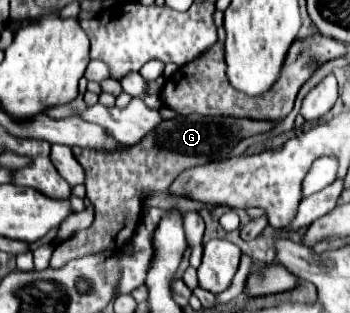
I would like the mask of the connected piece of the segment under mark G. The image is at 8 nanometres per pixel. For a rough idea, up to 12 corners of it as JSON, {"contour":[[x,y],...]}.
{"contour":[[180,115],[130,151],[74,147],[94,223],[50,267],[134,235],[142,193],[164,193],[274,121]]}

